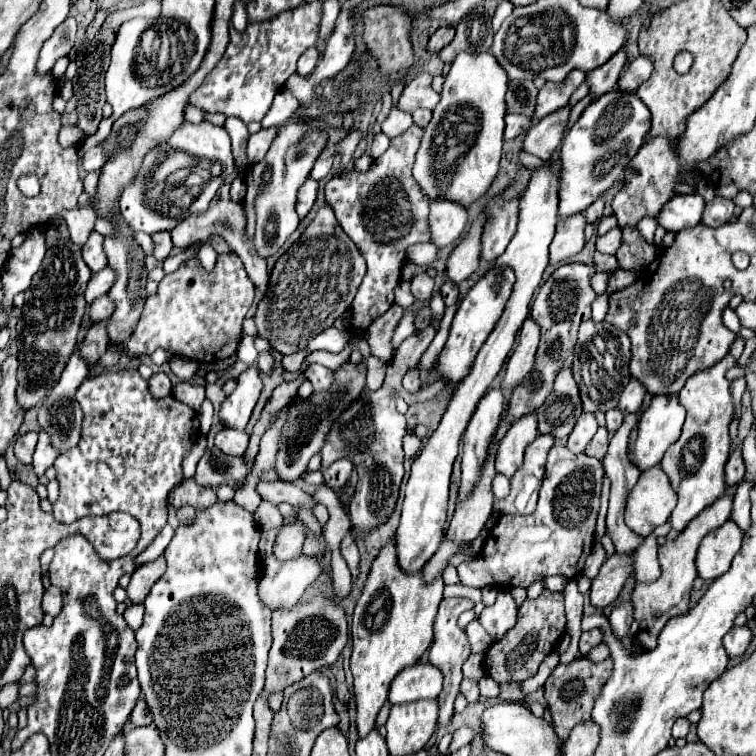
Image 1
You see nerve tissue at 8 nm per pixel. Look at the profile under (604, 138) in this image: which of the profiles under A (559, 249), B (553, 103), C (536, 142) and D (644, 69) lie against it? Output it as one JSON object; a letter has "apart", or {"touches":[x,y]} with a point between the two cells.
{"A":{"touches":[571,215]},"B":"apart","C":{"touches":[563,139]},"D":{"touches":[625,90]}}

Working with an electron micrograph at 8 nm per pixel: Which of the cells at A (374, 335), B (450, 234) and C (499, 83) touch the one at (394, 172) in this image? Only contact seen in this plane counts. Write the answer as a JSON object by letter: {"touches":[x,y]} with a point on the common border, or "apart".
{"A":{"touches":[379,316]},"B":{"touches":[429,221]},"C":{"touches":[412,168]}}

